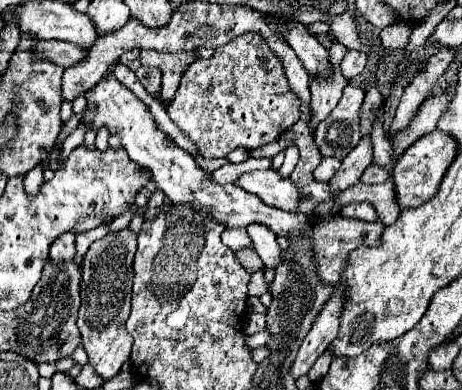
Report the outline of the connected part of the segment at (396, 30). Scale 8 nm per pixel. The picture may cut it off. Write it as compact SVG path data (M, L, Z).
M394 22L390 26L386 26L382 32L380 32L380 38L382 38L382 44L386 48L392 48L392 50L402 50L406 48L408 40L410 40L410 34L412 34L412 26L406 24L406 22Z

